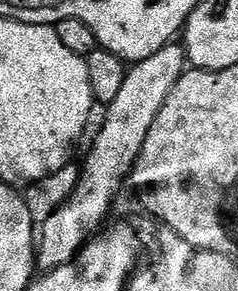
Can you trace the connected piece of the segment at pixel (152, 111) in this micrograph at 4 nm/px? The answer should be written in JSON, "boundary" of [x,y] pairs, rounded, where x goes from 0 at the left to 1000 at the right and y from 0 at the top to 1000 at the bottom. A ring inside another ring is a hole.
{"boundary":[[[748,148],[697,155],[655,175],[655,189],[622,189],[622,203],[559,213],[534,234],[521,302],[462,361],[441,364],[445,405],[361,526],[361,557],[336,567],[328,639],[231,732],[172,763],[151,814],[151,911],[164,928],[206,931],[277,911],[433,784],[429,756],[458,739],[513,622],[521,636],[563,591],[605,478],[622,478],[622,450],[639,450],[639,423],[655,423],[655,395],[672,368],[689,368],[689,340],[706,340],[723,299],[739,299],[786,237],[782,172]]]}

